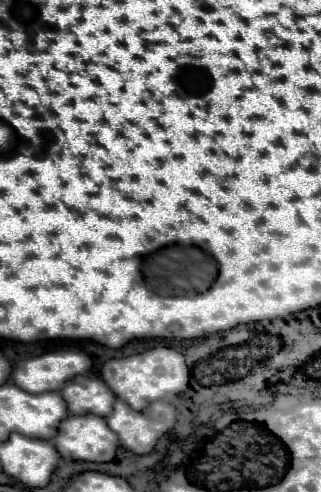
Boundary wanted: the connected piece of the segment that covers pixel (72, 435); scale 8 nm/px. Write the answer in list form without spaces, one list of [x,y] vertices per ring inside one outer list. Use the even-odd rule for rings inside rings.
[[[71,415],[65,421],[61,421],[59,435],[53,439],[55,447],[59,449],[61,457],[75,459],[75,461],[113,461],[119,451],[119,437],[109,429],[107,421],[99,415]]]

